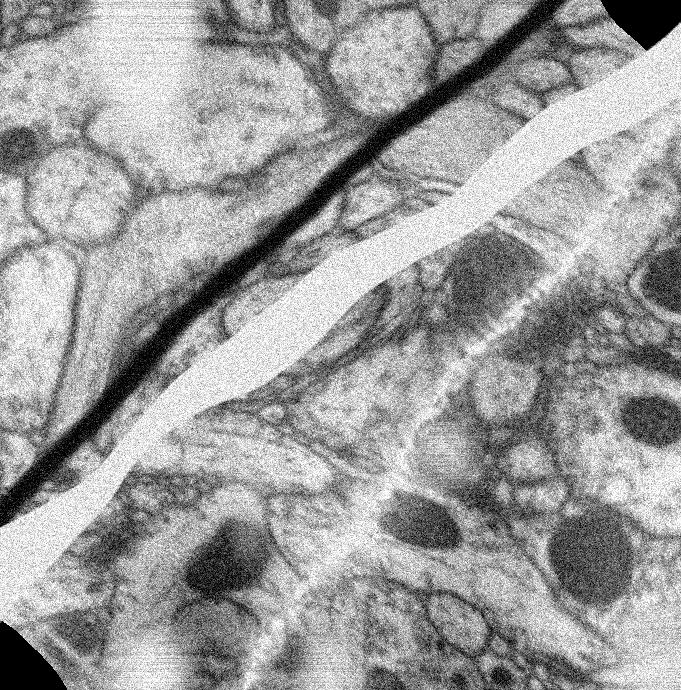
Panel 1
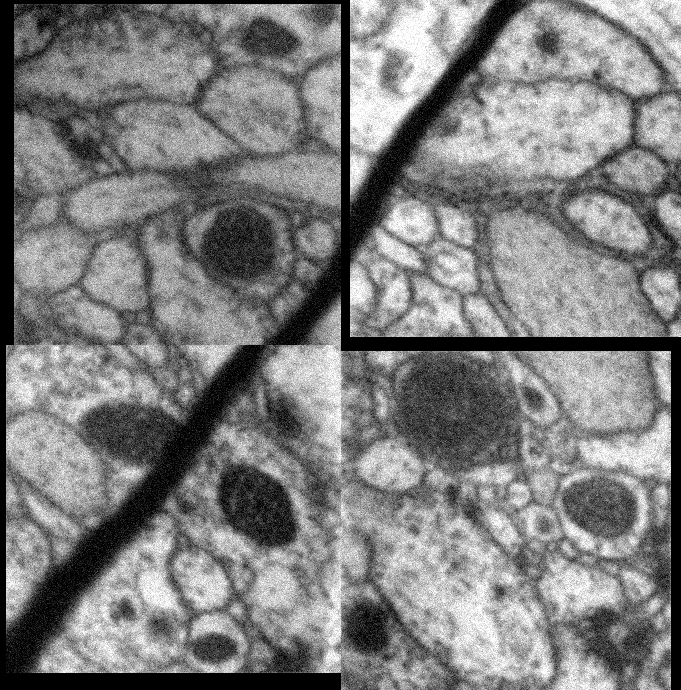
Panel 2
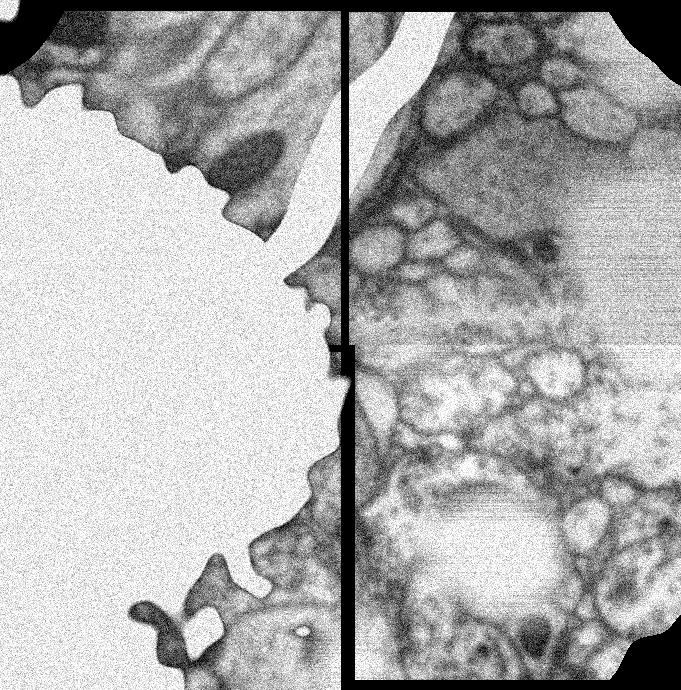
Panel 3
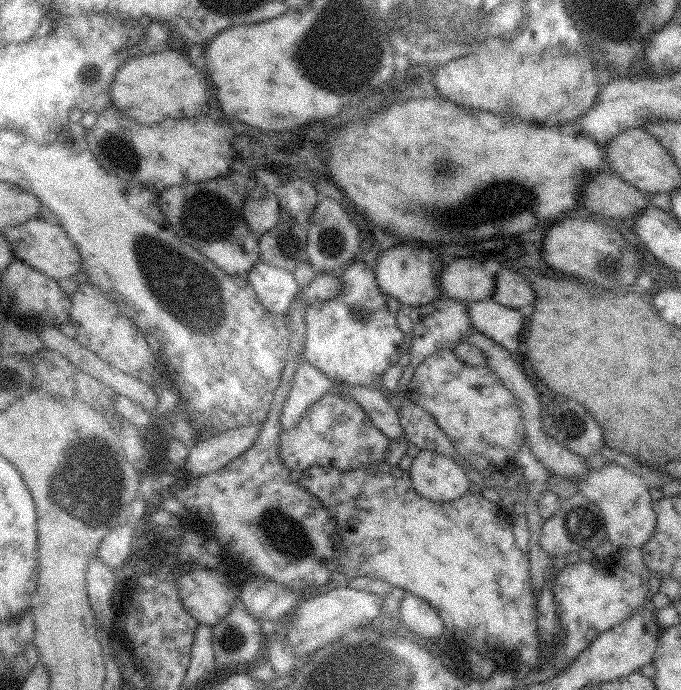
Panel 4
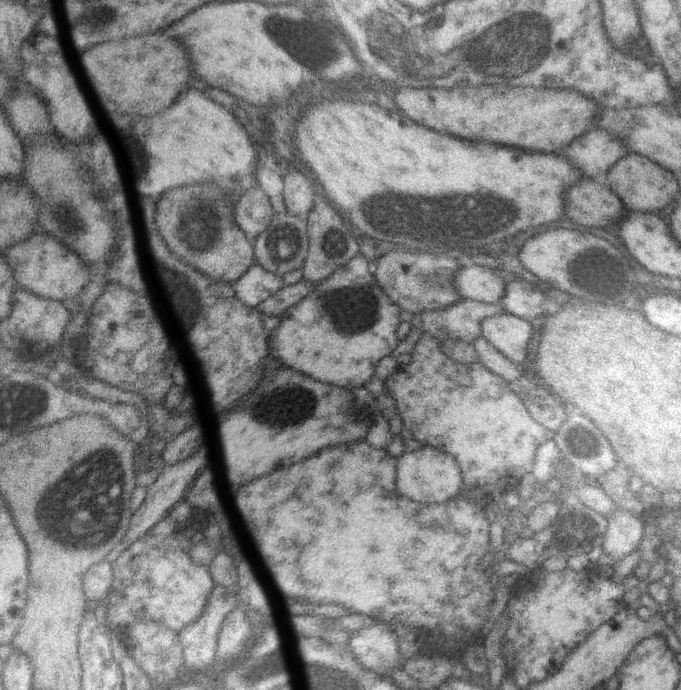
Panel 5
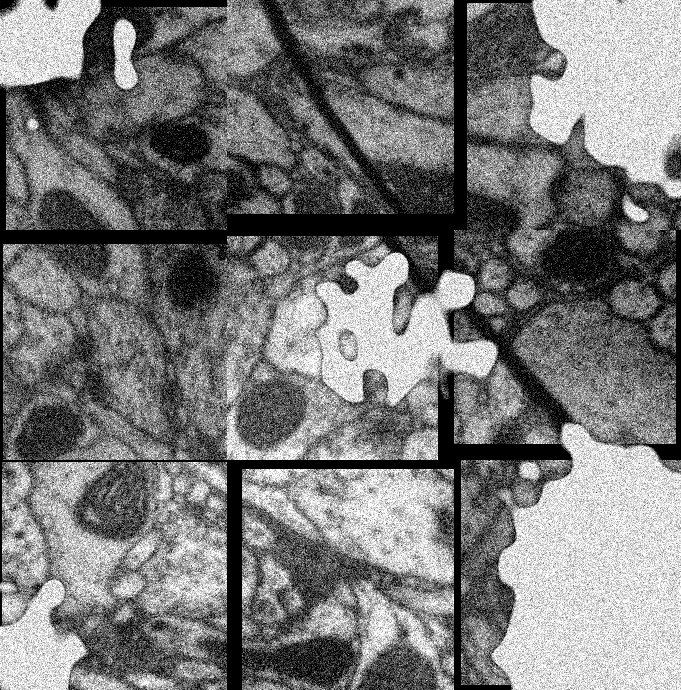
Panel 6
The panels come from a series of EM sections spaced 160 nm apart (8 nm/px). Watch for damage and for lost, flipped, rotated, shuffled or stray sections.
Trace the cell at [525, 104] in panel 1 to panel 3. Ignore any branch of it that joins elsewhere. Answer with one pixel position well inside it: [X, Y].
[533, 98]

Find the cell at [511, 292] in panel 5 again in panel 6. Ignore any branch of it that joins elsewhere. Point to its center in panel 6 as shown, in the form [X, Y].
[524, 294]

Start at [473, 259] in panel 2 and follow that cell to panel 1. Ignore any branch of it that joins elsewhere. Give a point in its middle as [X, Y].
[371, 200]

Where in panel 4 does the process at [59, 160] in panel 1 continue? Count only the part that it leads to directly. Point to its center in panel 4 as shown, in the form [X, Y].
[153, 88]

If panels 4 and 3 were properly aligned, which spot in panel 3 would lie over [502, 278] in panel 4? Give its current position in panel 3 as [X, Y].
[416, 201]

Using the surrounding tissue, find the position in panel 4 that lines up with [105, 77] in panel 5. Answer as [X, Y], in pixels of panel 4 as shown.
[118, 97]

